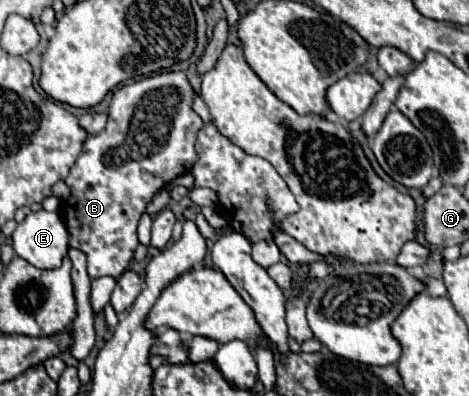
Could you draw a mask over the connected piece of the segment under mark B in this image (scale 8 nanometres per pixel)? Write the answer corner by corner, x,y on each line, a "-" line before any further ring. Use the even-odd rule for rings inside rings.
168,71
168,73
158,73
158,75
152,75
152,77
142,77
138,81
130,81
122,87
118,87
112,95
112,103
110,103
110,109
108,109
108,123
104,127
102,133
98,135
88,135
88,139
84,141
84,147
82,147
82,153
80,153
80,159
76,161
76,165
70,169
70,175
64,179
64,183
70,187
70,197
66,201
62,201
60,205
60,217
68,229
68,245
70,247
76,247
80,249
86,257
88,257
88,275
92,279
98,279
98,277
114,277
118,279
130,265
132,261
132,255
134,255
134,249
138,247
138,235
136,235
136,227
138,227
138,221
142,217
142,213
146,211
148,203
154,199
154,195
164,189
174,177
178,175
184,175
192,169
192,163
196,161
196,151
194,151
194,141
196,141
196,133
200,131
200,127
204,125
202,119
198,117
198,113
194,113
194,109
190,107
190,99
194,95
194,89
190,87
188,79
186,79
186,73
184,71

